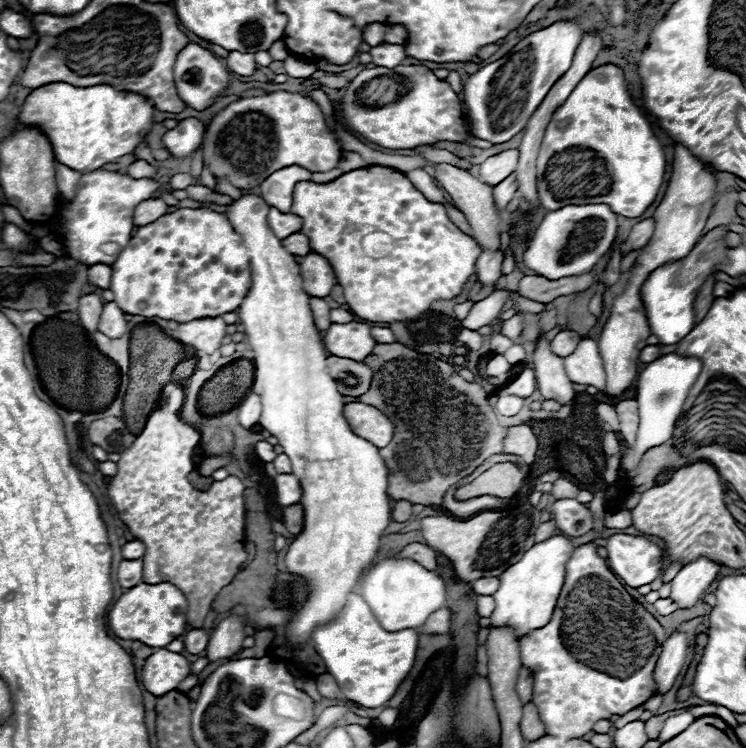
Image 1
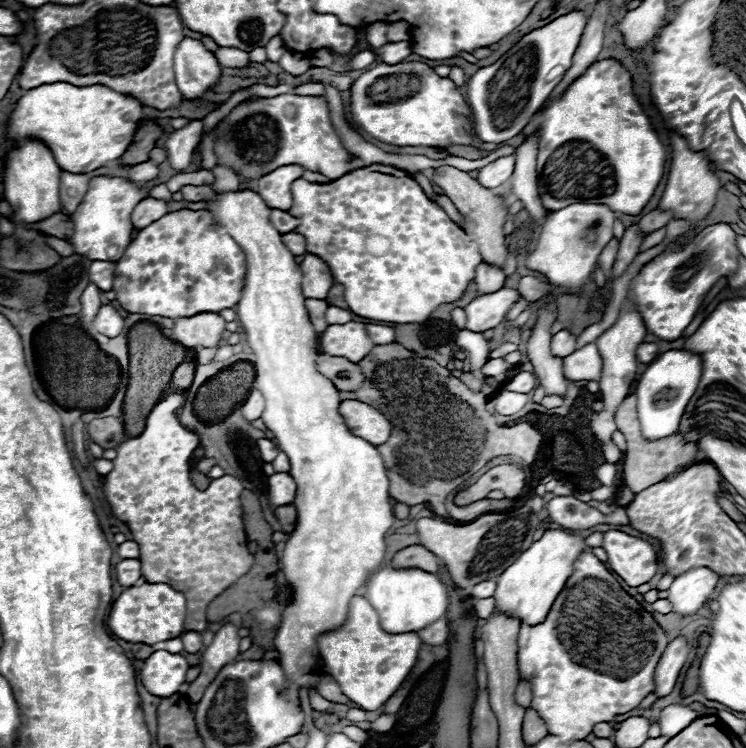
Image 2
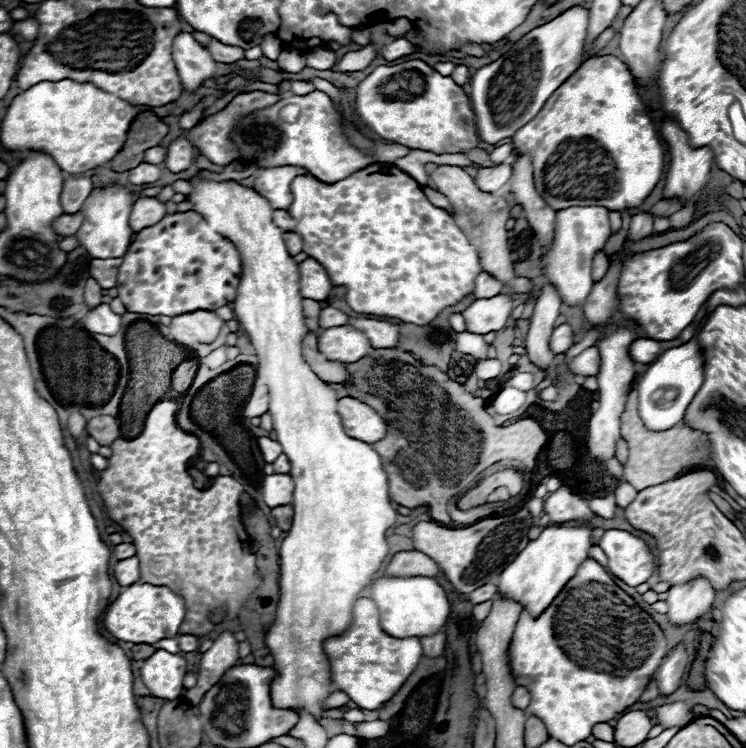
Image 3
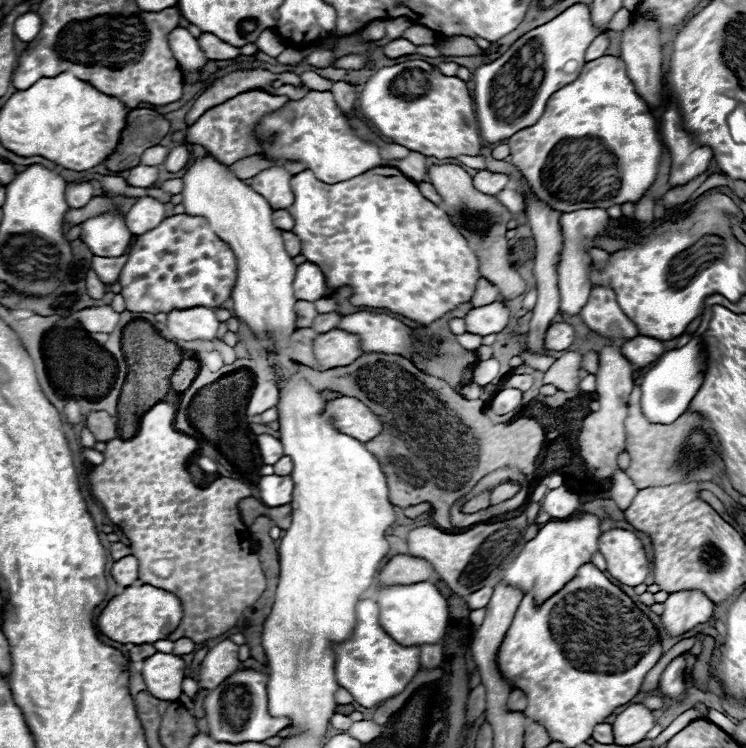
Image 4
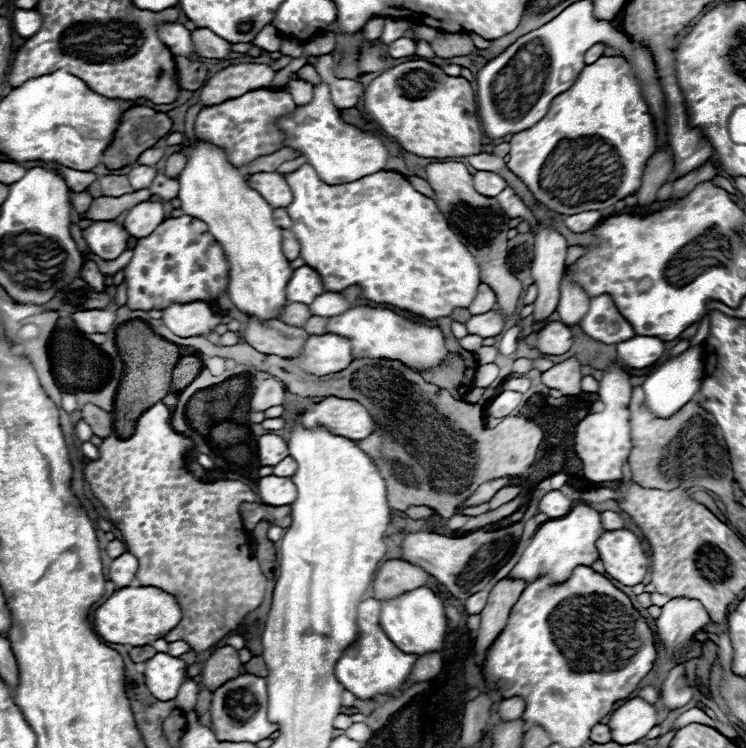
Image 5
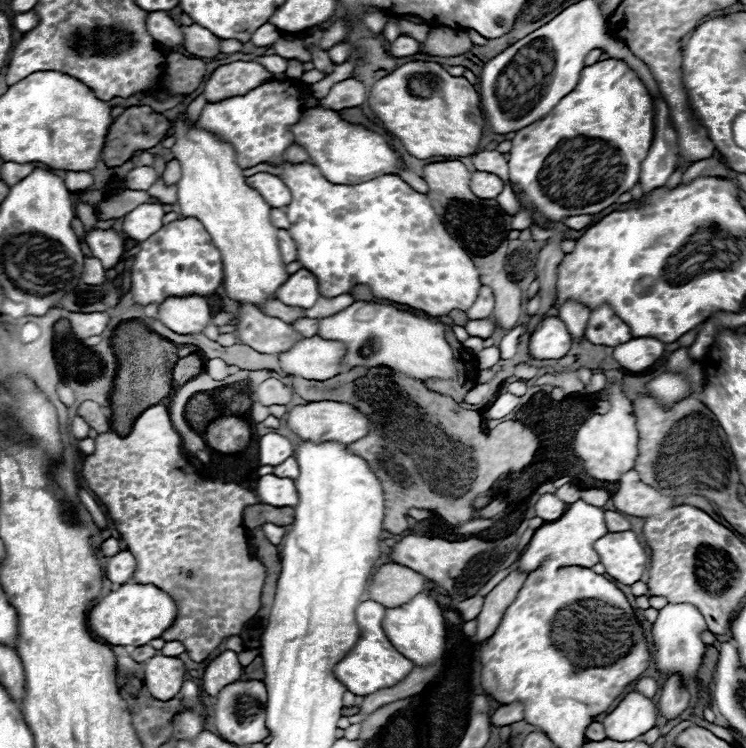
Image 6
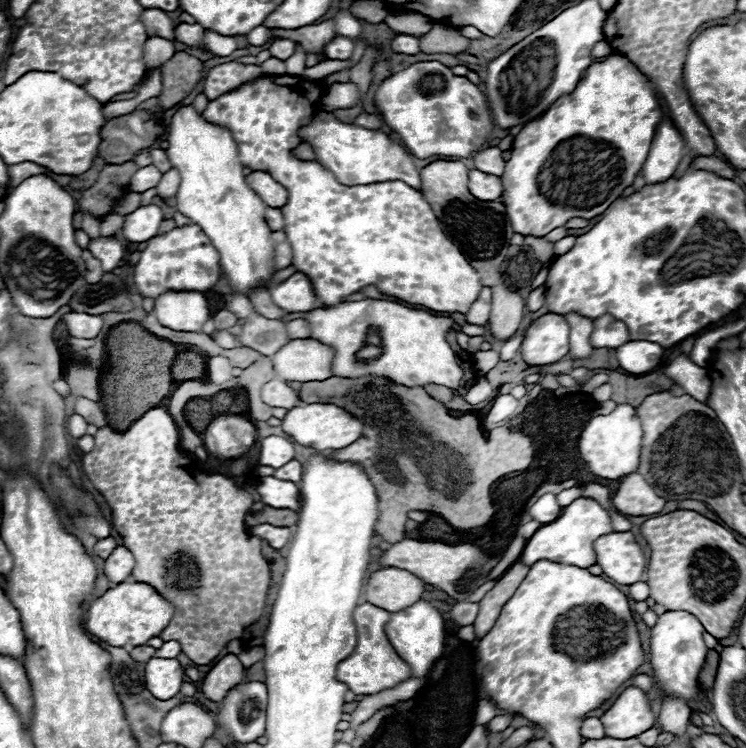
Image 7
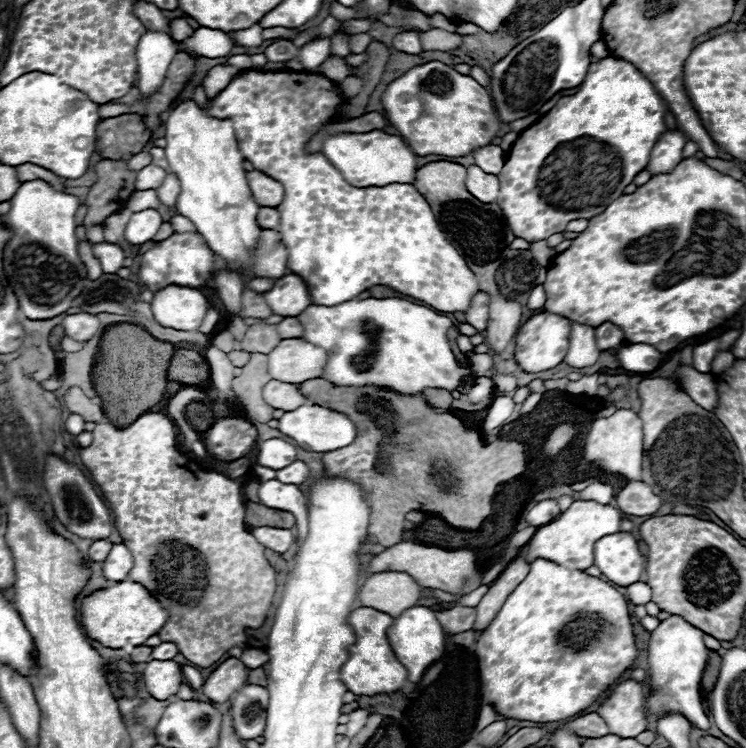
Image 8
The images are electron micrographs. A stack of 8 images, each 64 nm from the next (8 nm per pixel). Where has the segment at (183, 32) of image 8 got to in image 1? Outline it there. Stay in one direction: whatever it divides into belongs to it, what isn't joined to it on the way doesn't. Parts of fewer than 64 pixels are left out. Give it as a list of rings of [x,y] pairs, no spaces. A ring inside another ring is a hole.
[[[230,52],[230,56],[226,58],[226,64],[230,72],[236,72],[240,76],[252,76],[258,66],[254,54],[240,54],[240,52]]]

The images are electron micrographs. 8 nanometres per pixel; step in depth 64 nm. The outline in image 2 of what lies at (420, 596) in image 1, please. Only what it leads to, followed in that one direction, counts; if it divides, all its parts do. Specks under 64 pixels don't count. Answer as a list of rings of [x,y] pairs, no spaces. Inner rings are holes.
[[[388,564],[376,570],[366,582],[364,598],[378,612],[380,624],[386,632],[418,632],[438,620],[438,616],[444,616],[448,610],[446,586],[436,578],[436,574],[420,568],[392,568]]]

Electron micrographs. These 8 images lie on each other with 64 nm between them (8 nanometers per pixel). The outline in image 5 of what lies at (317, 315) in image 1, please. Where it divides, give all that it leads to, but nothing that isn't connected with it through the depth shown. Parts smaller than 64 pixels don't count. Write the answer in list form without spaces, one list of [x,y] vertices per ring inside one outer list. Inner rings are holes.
[[[288,304],[282,312],[282,320],[298,328],[302,328],[308,322],[308,318],[312,318],[312,314],[310,314],[310,306],[306,304]]]

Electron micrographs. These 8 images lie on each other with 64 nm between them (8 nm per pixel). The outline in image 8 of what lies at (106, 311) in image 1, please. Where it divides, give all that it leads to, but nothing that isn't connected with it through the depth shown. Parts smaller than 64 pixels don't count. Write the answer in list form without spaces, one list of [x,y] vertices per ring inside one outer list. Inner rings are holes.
[[[80,312],[80,314],[68,314],[64,318],[62,326],[64,326],[66,336],[70,336],[78,342],[86,342],[100,330],[100,320],[92,314]]]

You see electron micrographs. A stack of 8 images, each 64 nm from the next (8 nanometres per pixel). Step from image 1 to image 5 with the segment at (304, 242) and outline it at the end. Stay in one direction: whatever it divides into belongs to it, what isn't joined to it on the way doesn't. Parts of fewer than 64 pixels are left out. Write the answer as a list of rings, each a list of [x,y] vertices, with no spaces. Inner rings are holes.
[[[282,230],[282,250],[290,262],[300,256],[300,242],[294,238],[290,230]]]

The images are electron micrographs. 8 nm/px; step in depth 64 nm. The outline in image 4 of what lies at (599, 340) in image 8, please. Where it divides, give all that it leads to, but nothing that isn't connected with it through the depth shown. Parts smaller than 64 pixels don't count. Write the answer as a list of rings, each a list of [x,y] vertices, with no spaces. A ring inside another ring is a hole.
[[[596,286],[590,292],[590,298],[586,302],[586,306],[580,312],[584,324],[610,338],[634,338],[638,336],[638,328],[636,324],[620,310],[618,302],[616,302],[616,294],[610,286]]]

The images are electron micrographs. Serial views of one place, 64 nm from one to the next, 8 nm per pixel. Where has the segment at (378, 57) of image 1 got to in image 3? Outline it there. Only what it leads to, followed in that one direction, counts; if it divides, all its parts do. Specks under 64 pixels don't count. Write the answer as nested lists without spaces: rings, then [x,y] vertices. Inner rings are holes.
[[[400,38],[400,40],[394,40],[394,42],[390,42],[390,44],[386,44],[384,48],[382,48],[382,56],[386,58],[386,60],[398,60],[398,58],[402,58],[402,56],[408,56],[408,54],[412,54],[412,52],[416,52],[416,46],[412,44],[412,42],[408,42],[406,38]]]

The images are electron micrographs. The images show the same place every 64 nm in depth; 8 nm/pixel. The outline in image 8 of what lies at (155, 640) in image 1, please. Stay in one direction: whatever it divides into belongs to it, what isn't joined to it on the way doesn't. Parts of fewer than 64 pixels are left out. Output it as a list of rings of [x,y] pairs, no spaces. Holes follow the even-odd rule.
[[[122,580],[110,588],[90,594],[84,598],[80,614],[86,634],[108,648],[124,648],[128,644],[142,646],[150,636],[158,634],[168,620],[168,610],[164,610],[142,584],[132,580]]]

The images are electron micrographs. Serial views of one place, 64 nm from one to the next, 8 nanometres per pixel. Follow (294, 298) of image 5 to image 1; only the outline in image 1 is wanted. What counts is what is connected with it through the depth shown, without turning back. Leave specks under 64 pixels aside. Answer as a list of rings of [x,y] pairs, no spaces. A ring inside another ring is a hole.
[[[314,252],[304,256],[300,264],[300,274],[304,278],[304,290],[316,298],[328,296],[332,288],[338,284],[330,262],[324,256],[314,254]]]

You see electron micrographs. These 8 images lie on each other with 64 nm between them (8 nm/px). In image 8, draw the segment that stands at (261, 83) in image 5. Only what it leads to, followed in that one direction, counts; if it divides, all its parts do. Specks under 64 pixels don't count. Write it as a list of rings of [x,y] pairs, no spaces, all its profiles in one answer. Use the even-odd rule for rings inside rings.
[[[220,64],[220,66],[210,68],[210,72],[204,78],[206,96],[216,98],[242,72],[244,72],[244,68],[236,68],[236,66],[228,66],[228,64]]]

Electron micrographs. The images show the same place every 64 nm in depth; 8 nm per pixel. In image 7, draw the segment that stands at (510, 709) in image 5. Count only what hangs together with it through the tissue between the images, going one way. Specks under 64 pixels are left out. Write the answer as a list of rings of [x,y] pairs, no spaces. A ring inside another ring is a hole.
[[[504,712],[500,716],[494,716],[490,722],[488,722],[488,732],[500,732],[504,728],[508,728],[508,724],[520,714],[514,714],[514,712]]]

